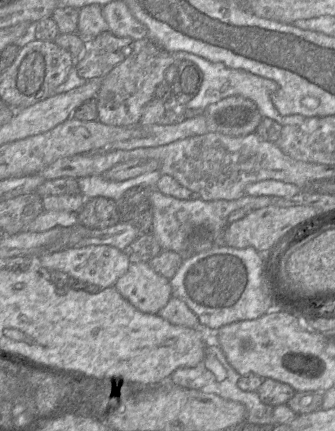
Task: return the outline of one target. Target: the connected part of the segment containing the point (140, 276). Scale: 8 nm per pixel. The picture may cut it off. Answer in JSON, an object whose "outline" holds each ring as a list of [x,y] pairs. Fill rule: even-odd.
{"outline":[[[132,262],[114,286],[134,307],[149,314],[157,314],[172,297],[169,279],[157,273],[148,262]]]}

